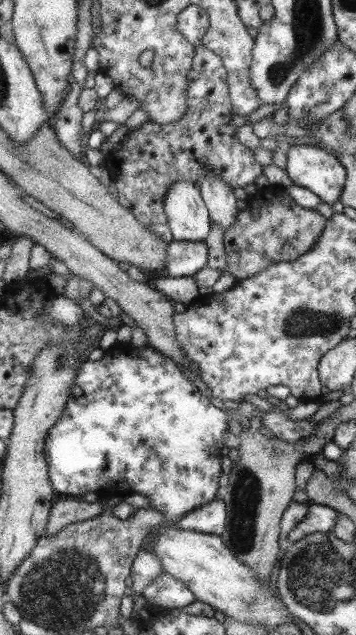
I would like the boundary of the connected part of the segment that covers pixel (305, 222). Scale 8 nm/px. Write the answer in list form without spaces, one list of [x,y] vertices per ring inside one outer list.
[[[264,197],[256,205],[256,213],[250,213],[250,209],[238,211],[236,221],[228,227],[224,233],[224,255],[226,255],[226,271],[236,279],[250,279],[252,275],[258,275],[258,271],[276,265],[276,263],[290,263],[310,251],[318,235],[322,233],[326,225],[326,219],[314,211],[304,209],[294,203],[290,197],[282,197],[276,201],[270,201]]]

